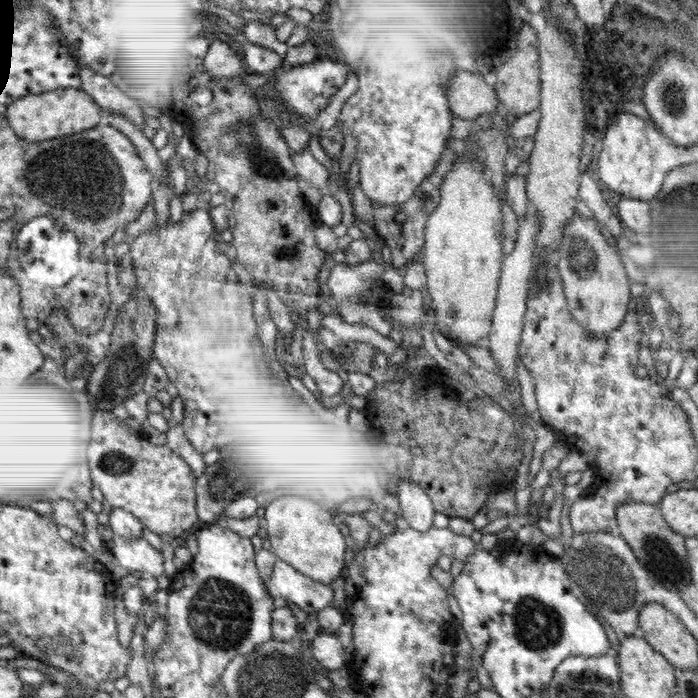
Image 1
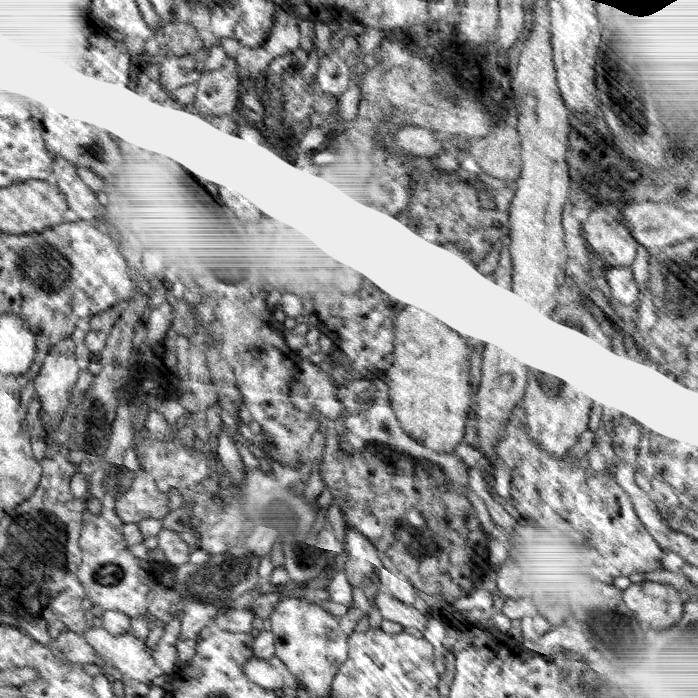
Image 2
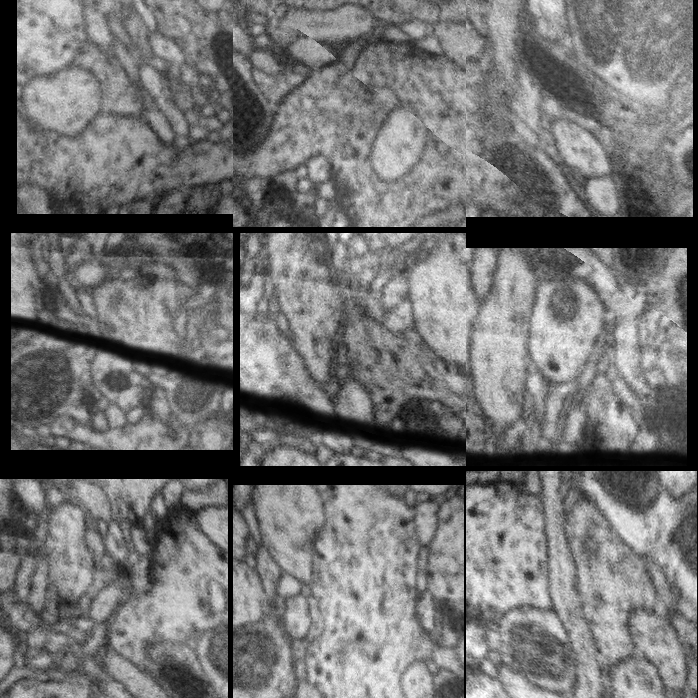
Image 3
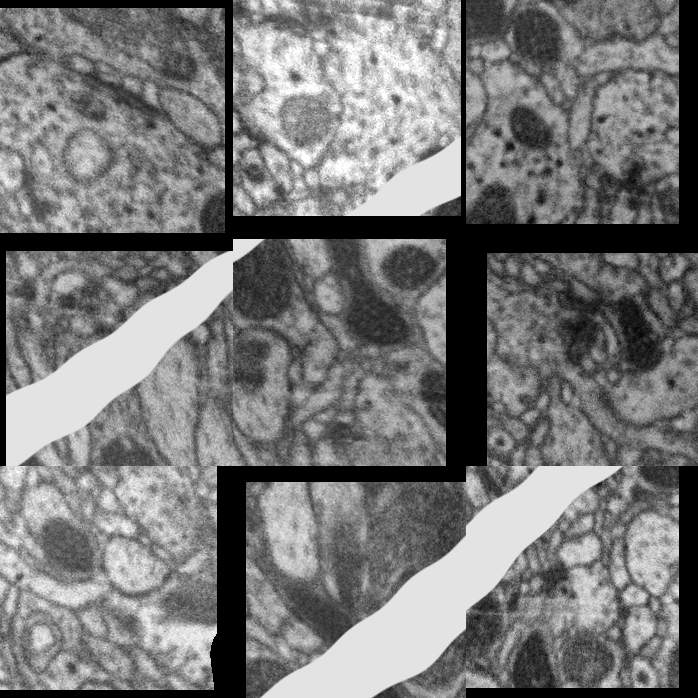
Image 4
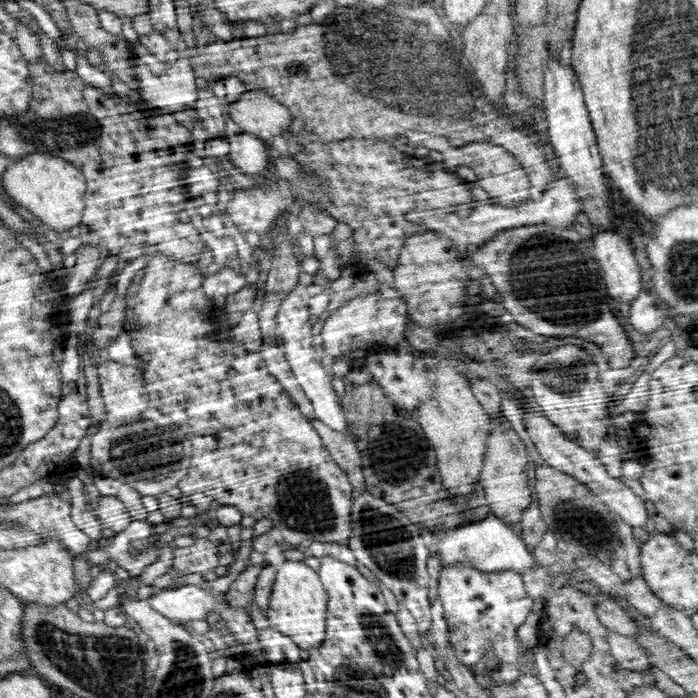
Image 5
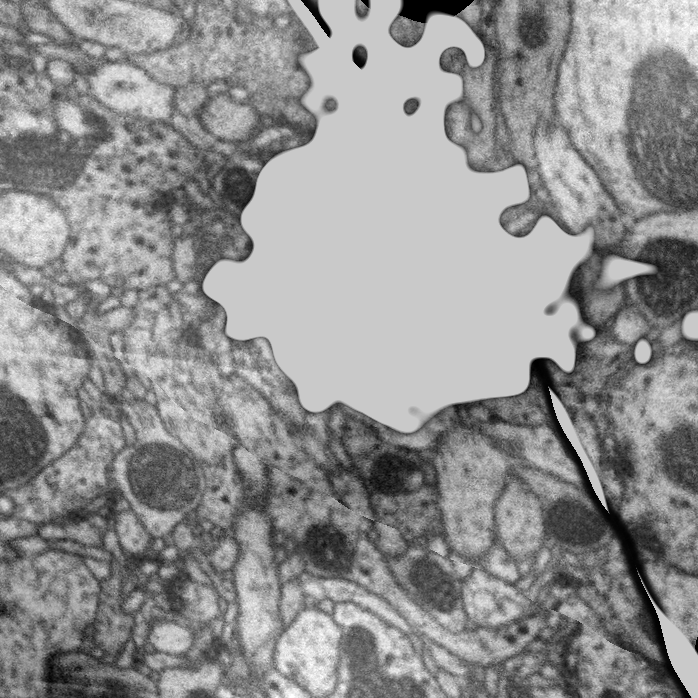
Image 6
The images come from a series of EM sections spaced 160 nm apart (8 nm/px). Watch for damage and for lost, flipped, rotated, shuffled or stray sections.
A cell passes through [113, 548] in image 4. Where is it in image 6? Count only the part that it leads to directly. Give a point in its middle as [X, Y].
[682, 604]

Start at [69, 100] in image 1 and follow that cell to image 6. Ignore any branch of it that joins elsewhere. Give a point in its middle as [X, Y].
[34, 231]

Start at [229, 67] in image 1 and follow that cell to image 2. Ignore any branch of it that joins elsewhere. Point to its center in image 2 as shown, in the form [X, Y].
[218, 95]

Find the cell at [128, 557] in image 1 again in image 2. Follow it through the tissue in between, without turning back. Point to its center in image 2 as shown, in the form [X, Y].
[123, 650]

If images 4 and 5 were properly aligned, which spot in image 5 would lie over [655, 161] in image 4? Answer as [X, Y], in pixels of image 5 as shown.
[508, 679]

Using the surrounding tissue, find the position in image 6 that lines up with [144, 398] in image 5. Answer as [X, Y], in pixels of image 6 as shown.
[159, 426]

